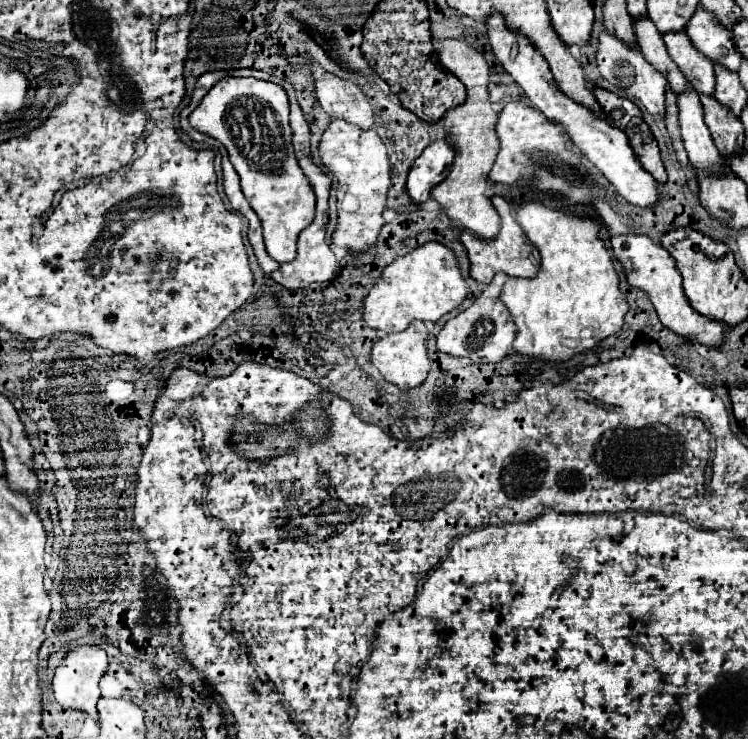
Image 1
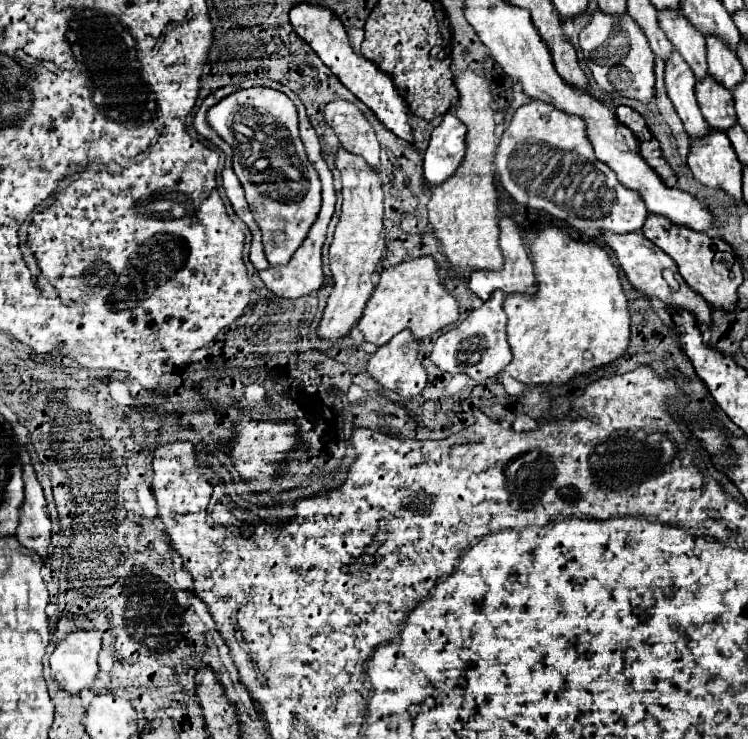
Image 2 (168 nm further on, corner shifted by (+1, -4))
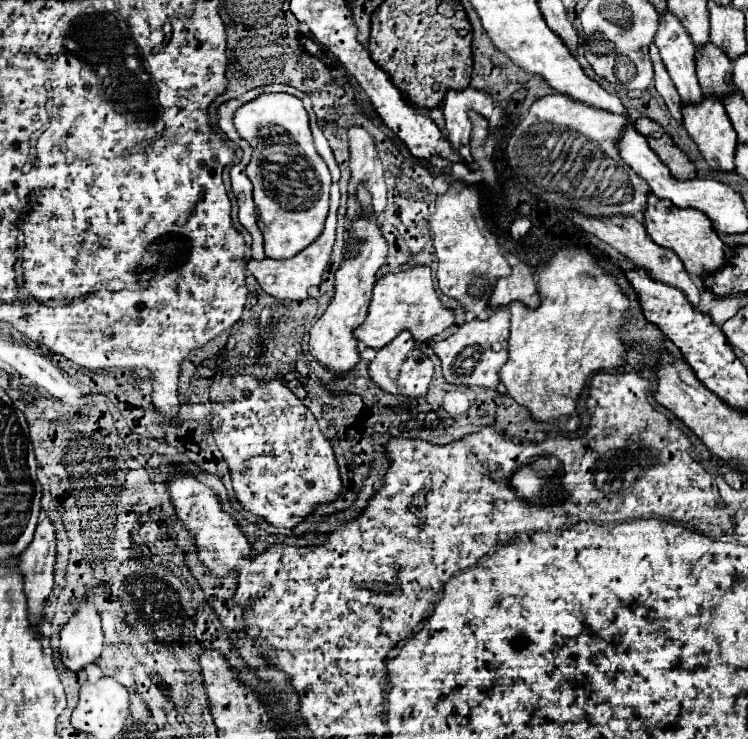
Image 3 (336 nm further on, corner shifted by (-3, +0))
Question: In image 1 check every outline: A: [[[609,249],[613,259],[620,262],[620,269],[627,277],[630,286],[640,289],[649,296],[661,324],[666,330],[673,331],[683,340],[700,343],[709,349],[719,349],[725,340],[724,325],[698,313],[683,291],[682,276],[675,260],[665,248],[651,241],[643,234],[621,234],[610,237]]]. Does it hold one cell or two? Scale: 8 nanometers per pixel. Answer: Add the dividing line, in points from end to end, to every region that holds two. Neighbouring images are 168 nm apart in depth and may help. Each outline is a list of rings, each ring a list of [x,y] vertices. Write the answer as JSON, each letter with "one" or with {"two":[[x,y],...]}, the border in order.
{"A":"one"}

